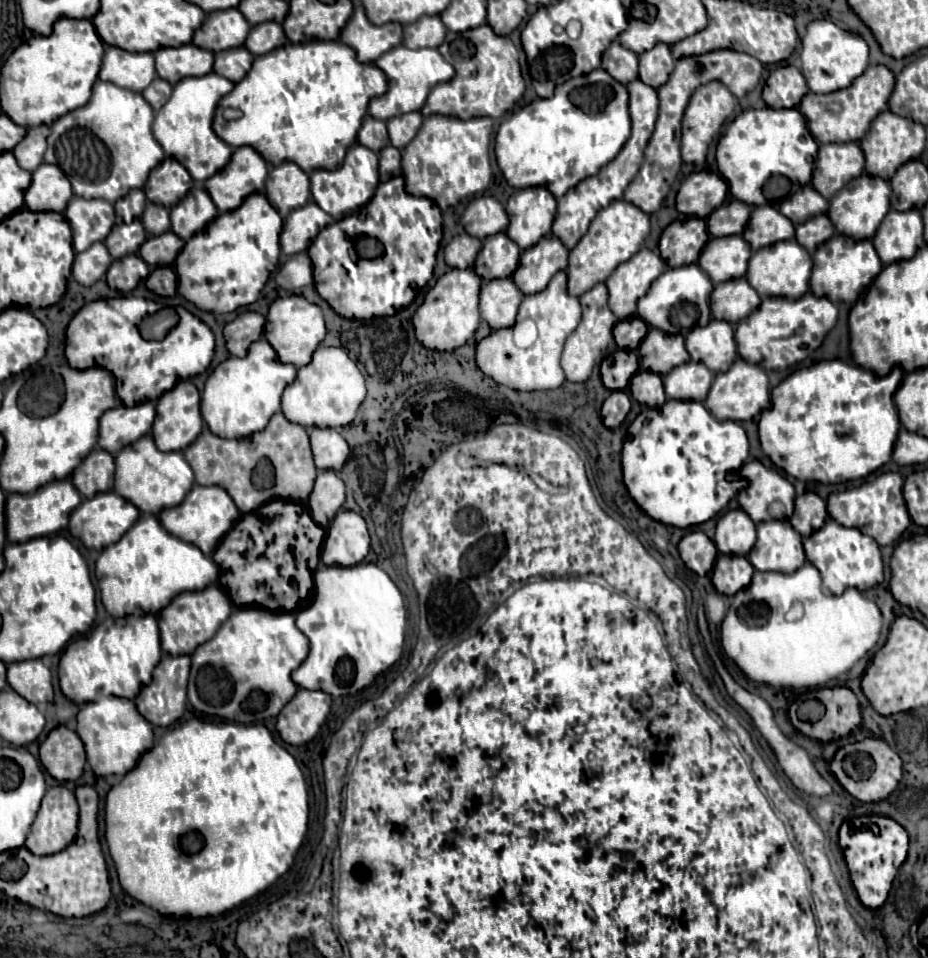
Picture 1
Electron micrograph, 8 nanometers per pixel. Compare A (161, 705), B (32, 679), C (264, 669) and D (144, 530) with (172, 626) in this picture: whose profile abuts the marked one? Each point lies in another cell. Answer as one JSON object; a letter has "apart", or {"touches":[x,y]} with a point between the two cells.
{"A":{"touches":[176,655]},"B":"apart","C":{"touches":[214,634]},"D":{"touches":[184,591]}}

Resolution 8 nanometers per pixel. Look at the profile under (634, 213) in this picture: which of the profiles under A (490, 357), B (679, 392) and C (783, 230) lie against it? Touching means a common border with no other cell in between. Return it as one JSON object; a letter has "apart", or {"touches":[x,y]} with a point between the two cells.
{"A":{"touches":[567,285]},"B":"apart","C":"apart"}

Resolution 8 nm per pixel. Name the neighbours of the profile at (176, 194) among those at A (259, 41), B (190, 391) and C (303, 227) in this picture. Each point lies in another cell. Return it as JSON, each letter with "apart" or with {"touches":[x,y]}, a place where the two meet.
{"A":"apart","B":"apart","C":"apart"}

